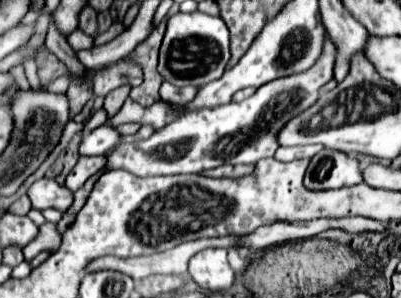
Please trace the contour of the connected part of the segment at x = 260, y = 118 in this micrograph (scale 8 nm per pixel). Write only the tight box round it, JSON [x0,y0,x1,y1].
[109,40,335,176]

